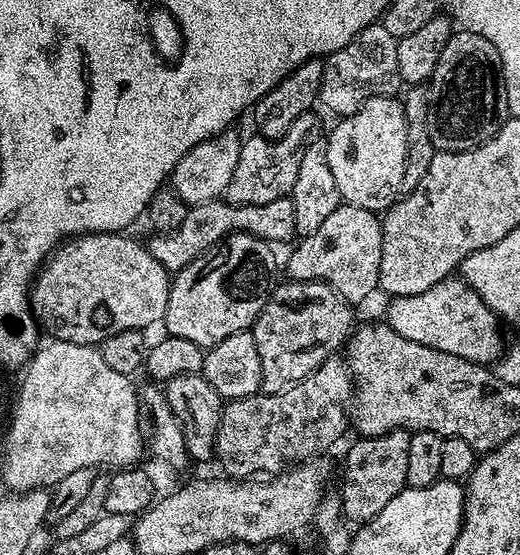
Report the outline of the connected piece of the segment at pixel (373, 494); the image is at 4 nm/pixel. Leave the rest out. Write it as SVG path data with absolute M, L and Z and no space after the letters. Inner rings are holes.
M395 429L386 435L360 437L348 449L344 457L344 478L340 481L338 496L343 516L349 522L363 523L374 519L394 495L406 488L406 467L412 433L406 429Z

